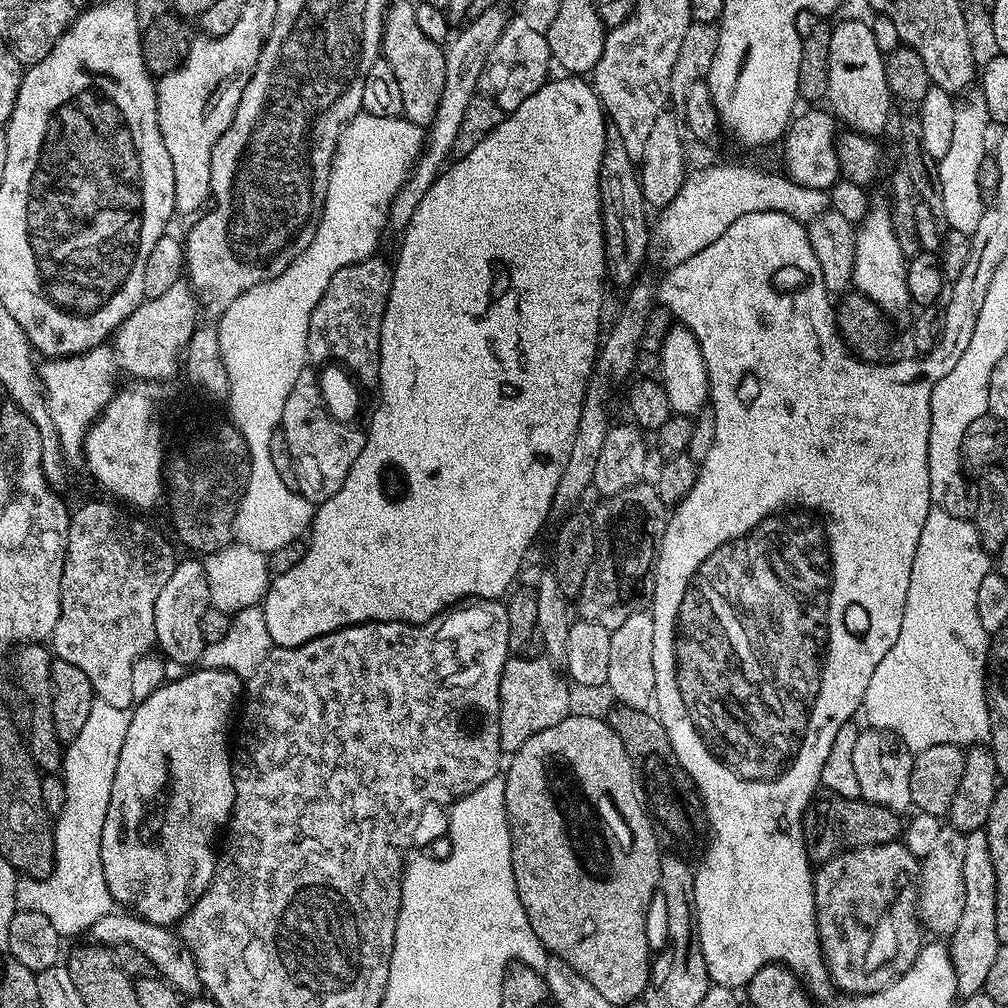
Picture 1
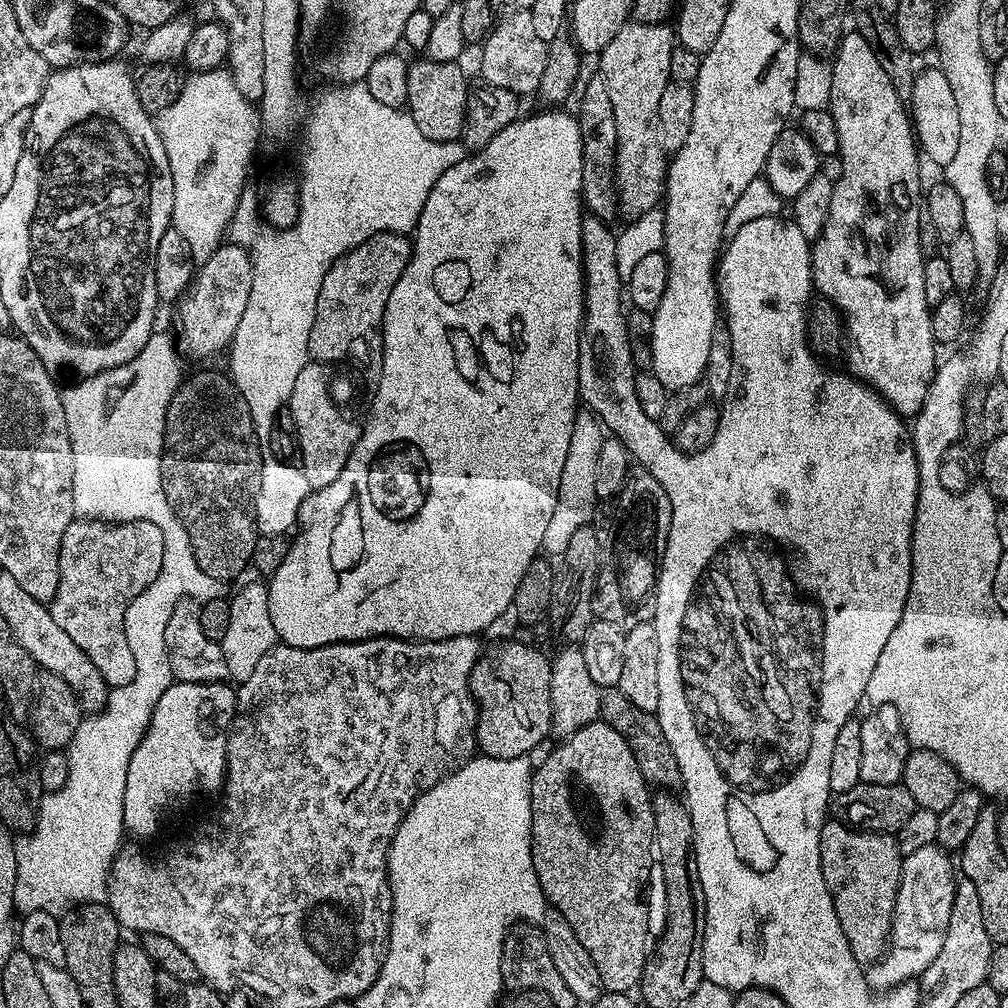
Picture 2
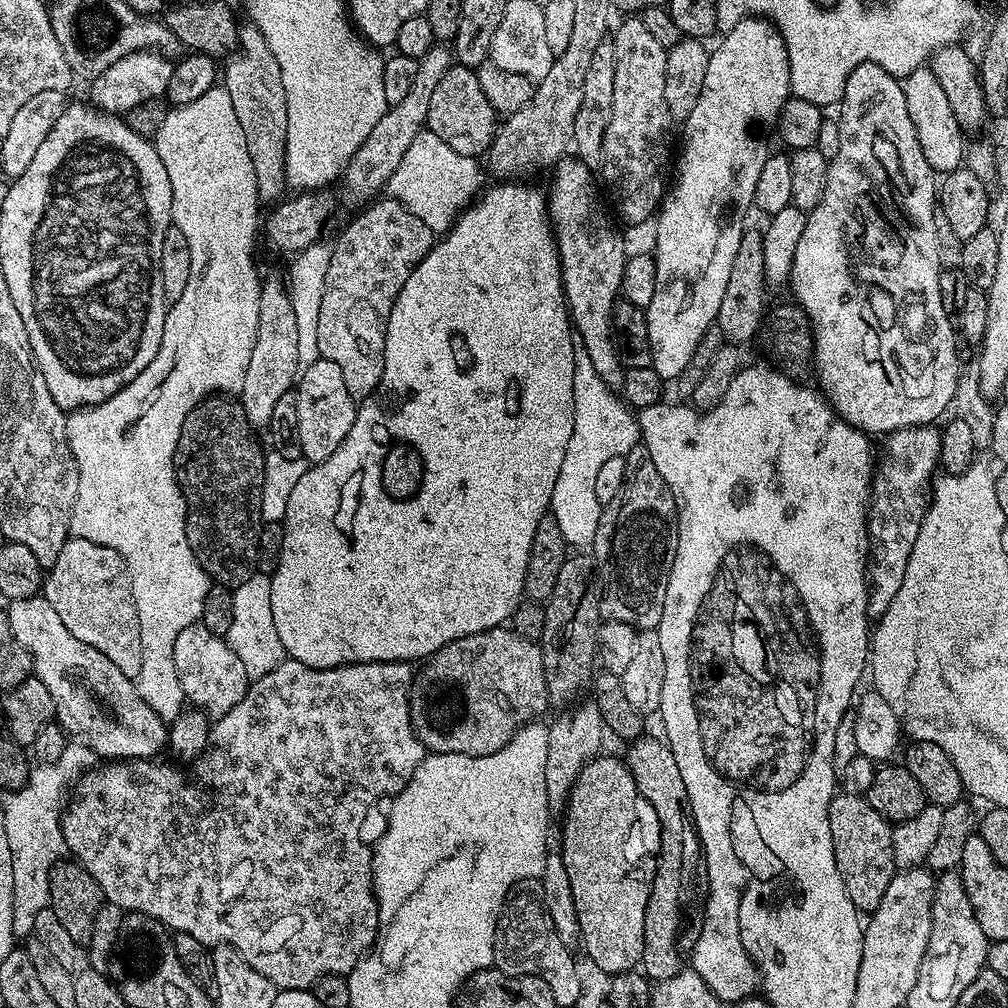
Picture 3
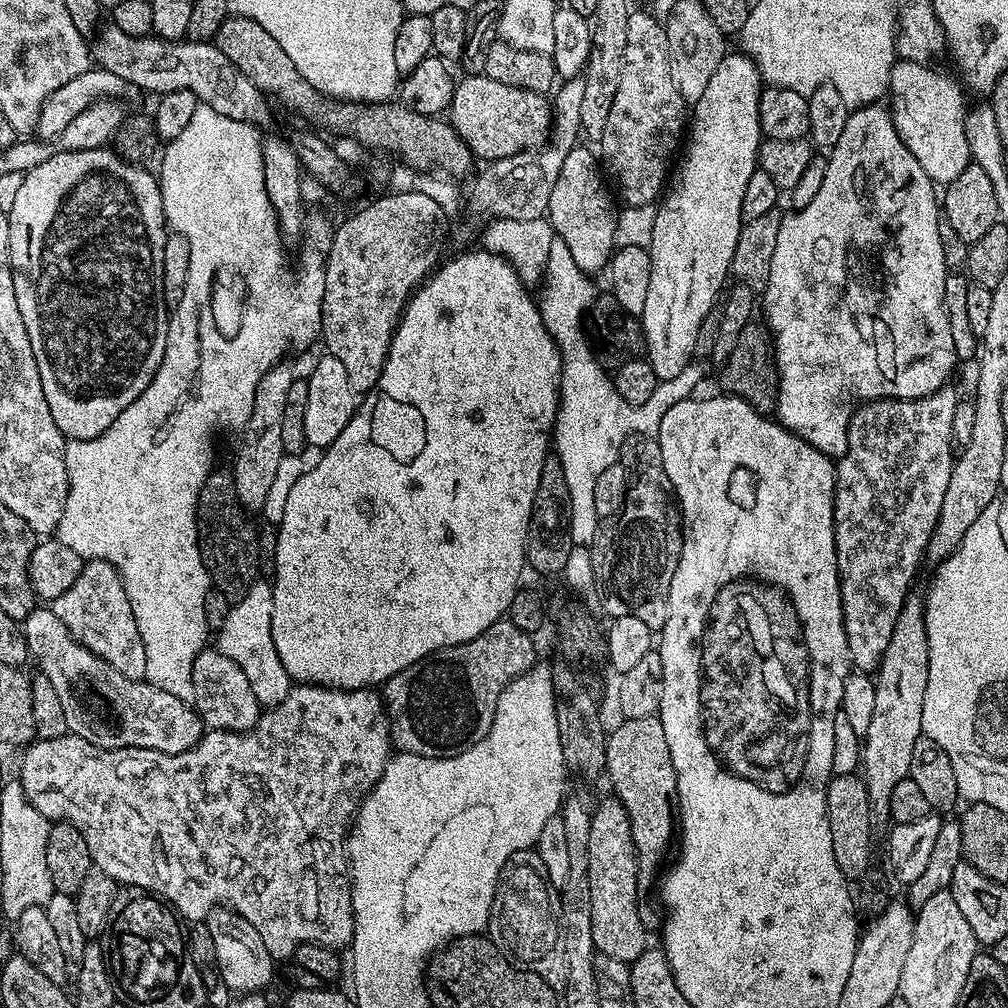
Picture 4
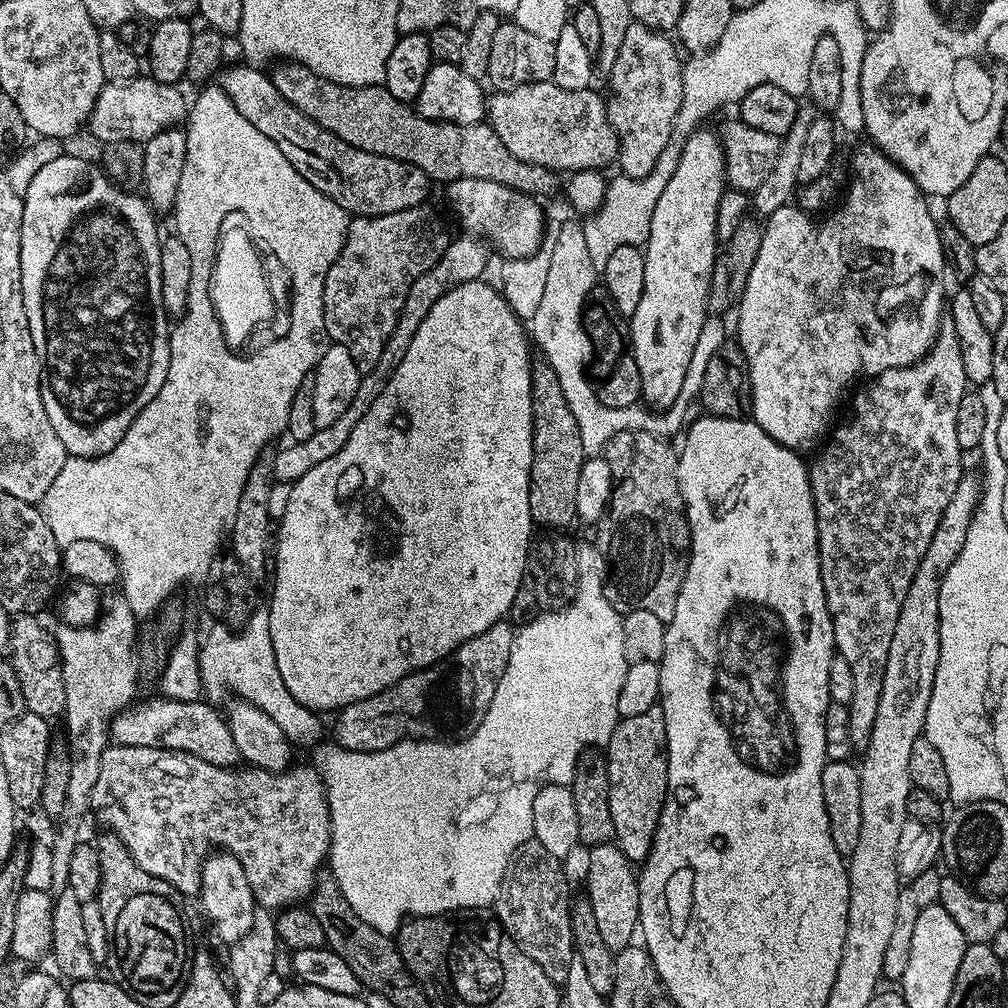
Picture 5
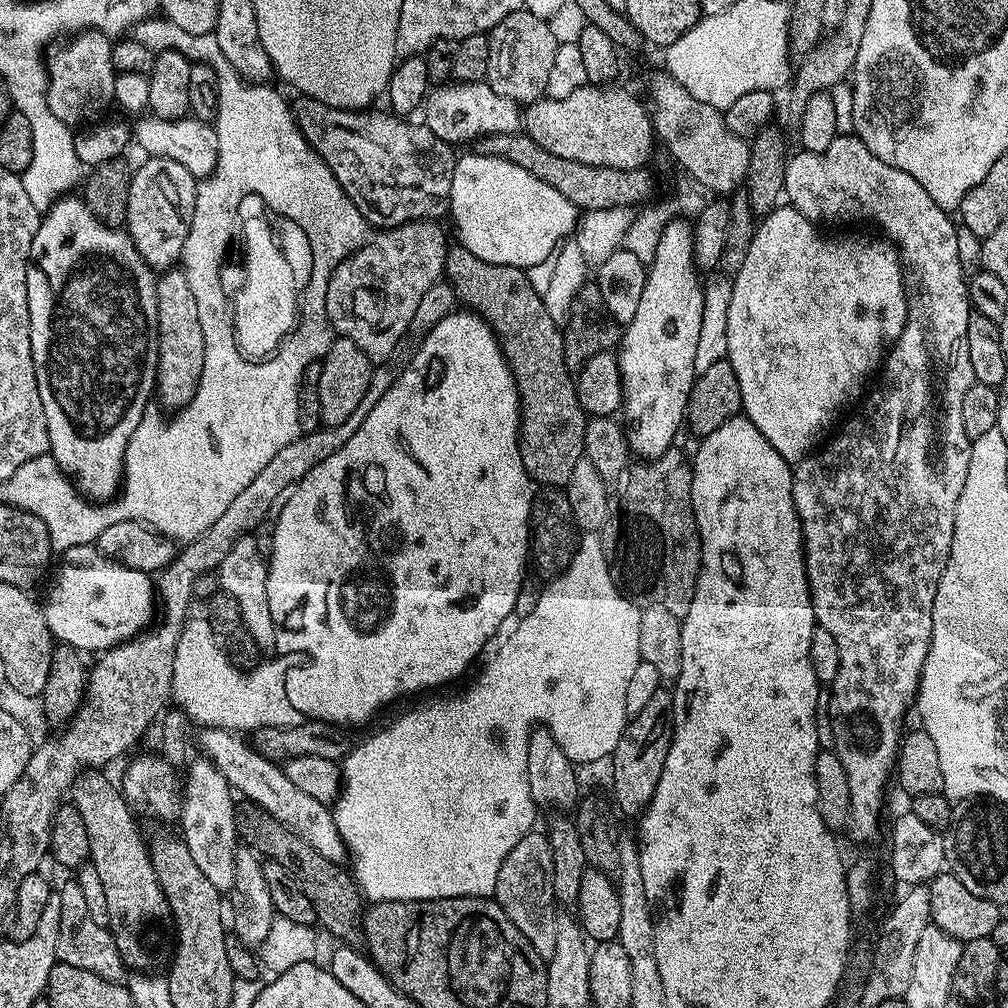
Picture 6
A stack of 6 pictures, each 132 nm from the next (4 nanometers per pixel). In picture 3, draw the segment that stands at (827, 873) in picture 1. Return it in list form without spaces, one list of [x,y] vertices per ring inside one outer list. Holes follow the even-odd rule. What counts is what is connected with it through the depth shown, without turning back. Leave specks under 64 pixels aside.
[[[837,791],[827,804],[830,808],[830,838],[834,842],[834,862],[838,862],[838,874],[846,882],[846,894],[850,902],[864,914],[870,914],[882,902],[886,886],[890,886],[898,871],[894,862],[892,845],[893,825],[863,796],[852,792]]]

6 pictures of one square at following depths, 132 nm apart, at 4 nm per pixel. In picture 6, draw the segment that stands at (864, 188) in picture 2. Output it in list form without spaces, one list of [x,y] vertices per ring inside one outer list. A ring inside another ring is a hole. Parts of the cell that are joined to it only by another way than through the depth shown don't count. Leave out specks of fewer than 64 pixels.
[[[777,206],[769,216],[763,217],[755,225],[753,241],[750,244],[750,250],[747,251],[746,260],[732,280],[730,315],[726,317],[726,346],[728,347],[726,359],[734,366],[734,374],[738,378],[743,415],[747,416],[750,422],[754,422],[754,426],[758,426],[758,430],[766,438],[766,442],[770,446],[774,446],[774,450],[778,454],[782,454],[785,462],[804,460],[810,454],[810,449],[819,445],[829,435],[828,427],[839,418],[840,411],[847,406],[848,399],[859,390],[860,383],[872,371],[875,373],[881,367],[886,353],[896,343],[908,321],[905,271],[897,253],[891,247],[888,249],[879,248],[876,244],[863,244],[856,236],[844,236],[841,240],[831,240],[828,236],[820,236],[820,232],[816,228],[819,227],[813,221],[798,214],[798,210],[791,206]]]

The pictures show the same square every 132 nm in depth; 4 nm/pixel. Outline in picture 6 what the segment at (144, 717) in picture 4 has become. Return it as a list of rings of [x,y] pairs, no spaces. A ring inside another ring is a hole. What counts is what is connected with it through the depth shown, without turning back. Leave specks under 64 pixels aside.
[[[201,727],[200,748],[203,755],[226,778],[228,787],[233,793],[245,796],[251,805],[261,808],[265,815],[273,816],[282,826],[289,828],[298,838],[302,838],[322,858],[330,858],[330,862],[338,865],[345,863],[346,849],[342,834],[338,834],[338,826],[333,809],[327,804],[318,802],[318,798],[310,798],[303,790],[298,790],[290,778],[286,778],[283,767],[277,761],[268,760],[253,747],[251,743],[244,742],[245,737],[227,728]]]

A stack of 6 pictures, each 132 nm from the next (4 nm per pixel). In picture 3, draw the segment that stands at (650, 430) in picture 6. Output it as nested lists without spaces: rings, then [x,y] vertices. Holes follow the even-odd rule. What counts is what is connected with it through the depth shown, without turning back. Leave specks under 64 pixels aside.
[[[745,18],[734,26],[734,30],[723,33],[721,40],[724,41],[716,49],[713,47],[708,57],[706,78],[702,82],[702,94],[698,94],[698,103],[682,122],[684,149],[681,152],[679,149],[674,164],[674,179],[655,217],[658,226],[654,253],[656,289],[646,315],[652,347],[651,367],[665,382],[675,381],[682,370],[686,370],[703,334],[716,323],[722,294],[726,294],[726,282],[730,282],[730,266],[734,266],[734,257],[738,255],[738,246],[746,231],[744,215],[748,208],[750,212],[753,207],[754,186],[758,186],[762,166],[766,166],[766,158],[770,154],[768,131],[773,131],[782,106],[792,91],[784,39],[771,20]]]

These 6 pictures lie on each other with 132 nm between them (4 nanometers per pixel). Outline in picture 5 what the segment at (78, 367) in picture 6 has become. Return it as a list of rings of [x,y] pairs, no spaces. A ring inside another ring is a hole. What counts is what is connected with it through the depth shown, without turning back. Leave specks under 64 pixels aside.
[[[62,154],[58,158],[54,158],[54,162],[46,162],[46,166],[42,166],[42,170],[38,170],[38,174],[34,174],[30,186],[22,195],[24,198],[24,209],[22,210],[20,285],[22,286],[22,298],[24,299],[26,318],[30,322],[30,338],[34,338],[34,350],[38,354],[38,362],[40,363],[42,406],[46,406],[46,418],[50,418],[50,426],[54,426],[54,430],[58,433],[58,438],[62,438],[62,446],[68,451],[69,456],[101,456],[110,450],[114,450],[114,446],[118,446],[118,442],[126,434],[126,430],[134,422],[136,415],[152,401],[154,394],[158,394],[158,390],[162,390],[162,382],[166,382],[166,370],[170,366],[170,342],[168,341],[170,335],[170,317],[162,306],[162,274],[160,273],[160,242],[162,239],[162,232],[156,229],[156,219],[158,218],[154,213],[152,205],[148,203],[143,195],[137,194],[132,190],[116,187],[116,185],[105,176],[103,167],[101,167],[99,163],[93,162],[93,164],[91,164],[90,161],[83,160],[80,156]]]

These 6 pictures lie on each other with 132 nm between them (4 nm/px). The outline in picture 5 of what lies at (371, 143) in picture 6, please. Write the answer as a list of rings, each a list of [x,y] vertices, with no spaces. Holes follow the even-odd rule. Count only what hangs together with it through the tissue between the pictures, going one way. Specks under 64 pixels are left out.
[[[256,66],[243,67],[225,67],[219,73],[219,87],[223,88],[230,102],[234,102],[238,114],[242,114],[242,118],[246,118],[254,130],[266,134],[266,138],[270,138],[270,142],[274,142],[274,146],[286,154],[294,170],[298,170],[298,174],[310,182],[310,186],[338,202],[338,206],[342,206],[353,217],[394,214],[398,210],[421,207],[427,201],[424,199],[428,196],[430,181],[418,166],[358,150],[350,146],[350,142],[342,142],[342,138],[330,134],[330,130],[322,130],[318,122],[306,118],[298,106],[290,106],[290,102],[278,94],[271,75],[264,73],[263,76],[260,73],[263,71]]]

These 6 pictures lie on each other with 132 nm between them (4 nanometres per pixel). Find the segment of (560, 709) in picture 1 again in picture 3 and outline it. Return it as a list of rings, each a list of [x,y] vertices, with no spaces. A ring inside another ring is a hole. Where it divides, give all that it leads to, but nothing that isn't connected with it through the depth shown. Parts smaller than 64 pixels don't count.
[[[508,626],[482,630],[478,634],[470,634],[466,638],[458,638],[446,646],[442,646],[430,657],[427,657],[424,669],[415,673],[412,682],[412,693],[408,699],[410,706],[410,718],[412,719],[412,728],[416,732],[416,737],[424,743],[425,749],[429,753],[445,752],[446,754],[466,754],[467,756],[489,756],[502,746],[506,746],[516,737],[518,729],[524,725],[533,723],[544,711],[549,711],[550,705],[547,698],[547,686],[545,671],[542,666],[542,650],[535,639],[527,640],[524,636],[519,636],[516,632],[511,632]]]

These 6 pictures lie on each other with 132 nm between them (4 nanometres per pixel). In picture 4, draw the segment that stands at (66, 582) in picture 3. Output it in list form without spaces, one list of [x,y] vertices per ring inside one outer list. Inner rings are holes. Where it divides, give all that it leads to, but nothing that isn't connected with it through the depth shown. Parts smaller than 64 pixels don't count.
[[[88,560],[74,586],[51,601],[50,607],[82,647],[98,654],[98,658],[114,666],[114,670],[126,678],[137,682],[144,680],[146,646],[142,646],[142,634],[138,634],[138,622],[134,622],[134,610],[130,610],[126,586],[113,564],[105,560]]]

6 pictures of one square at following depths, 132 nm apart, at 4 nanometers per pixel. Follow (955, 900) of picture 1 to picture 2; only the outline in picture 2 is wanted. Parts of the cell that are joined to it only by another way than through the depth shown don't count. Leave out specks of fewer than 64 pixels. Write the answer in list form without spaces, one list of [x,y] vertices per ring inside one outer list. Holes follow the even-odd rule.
[[[937,843],[921,846],[914,854],[904,856],[888,946],[884,955],[866,968],[868,984],[875,991],[887,992],[889,988],[915,981],[924,975],[930,962],[938,958],[942,942],[946,942],[946,926],[950,926],[950,910],[954,906],[958,879],[953,857],[951,860],[948,856],[951,855]]]

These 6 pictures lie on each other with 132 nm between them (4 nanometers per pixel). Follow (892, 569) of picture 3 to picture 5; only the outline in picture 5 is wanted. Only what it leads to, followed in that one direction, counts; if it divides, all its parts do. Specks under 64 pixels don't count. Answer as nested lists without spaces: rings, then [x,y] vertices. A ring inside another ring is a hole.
[[[944,318],[940,322],[940,332],[932,348],[916,364],[905,368],[891,368],[881,372],[879,376],[869,379],[868,384],[852,400],[852,413],[845,424],[837,423],[834,431],[827,437],[826,443],[819,449],[820,457],[811,461],[808,477],[810,490],[814,498],[814,510],[818,522],[818,550],[820,551],[820,569],[822,570],[822,586],[826,590],[826,606],[830,610],[830,618],[834,622],[836,651],[846,662],[850,662],[850,674],[854,674],[854,698],[848,703],[848,733],[852,739],[853,749],[864,750],[870,742],[870,734],[874,730],[874,714],[878,714],[878,698],[882,694],[882,674],[886,674],[886,654],[890,654],[890,638],[894,638],[894,626],[898,622],[898,614],[902,610],[902,598],[906,598],[906,590],[910,590],[910,582],[918,570],[918,562],[926,554],[930,546],[930,538],[934,538],[934,530],[938,530],[938,522],[942,512],[954,498],[954,490],[958,490],[960,477],[965,475],[966,468],[960,465],[962,449],[958,446],[958,429],[954,427],[954,417],[958,415],[958,402],[962,402],[964,393],[969,387],[966,370],[962,370],[962,350],[958,346],[958,334],[954,334],[951,319]]]

